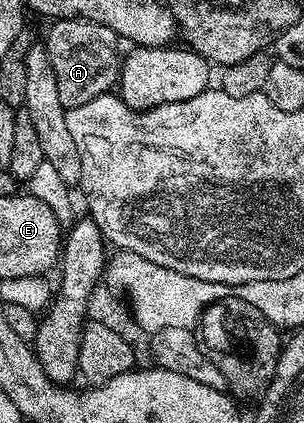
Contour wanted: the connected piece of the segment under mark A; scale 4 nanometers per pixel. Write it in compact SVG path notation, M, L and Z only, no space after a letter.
M62 19L50 26L44 45L54 67L59 101L66 110L85 105L117 87L122 56L116 53L118 37L114 30L86 19Z

